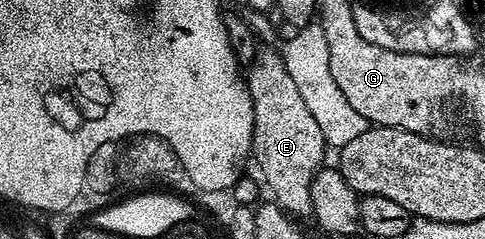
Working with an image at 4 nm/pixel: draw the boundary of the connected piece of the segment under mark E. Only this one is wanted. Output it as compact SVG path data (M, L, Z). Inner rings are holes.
M266 46L257 53L253 63L245 73L246 88L250 91L254 110L253 163L258 163L262 171L261 179L265 187L270 187L273 203L281 206L291 217L309 217L313 213L312 182L323 167L322 160L328 153L324 134L316 126L316 118L304 103L300 89L288 74L281 51ZM266 48L266 49L264 49ZM266 179L266 182L265 180Z

